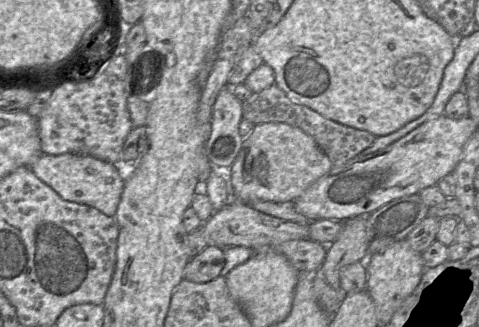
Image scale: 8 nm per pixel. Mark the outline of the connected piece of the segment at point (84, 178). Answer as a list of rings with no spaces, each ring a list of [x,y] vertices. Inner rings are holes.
[[[81,154],[42,155],[31,167],[33,174],[62,199],[89,205],[114,217],[125,183],[122,166]]]

